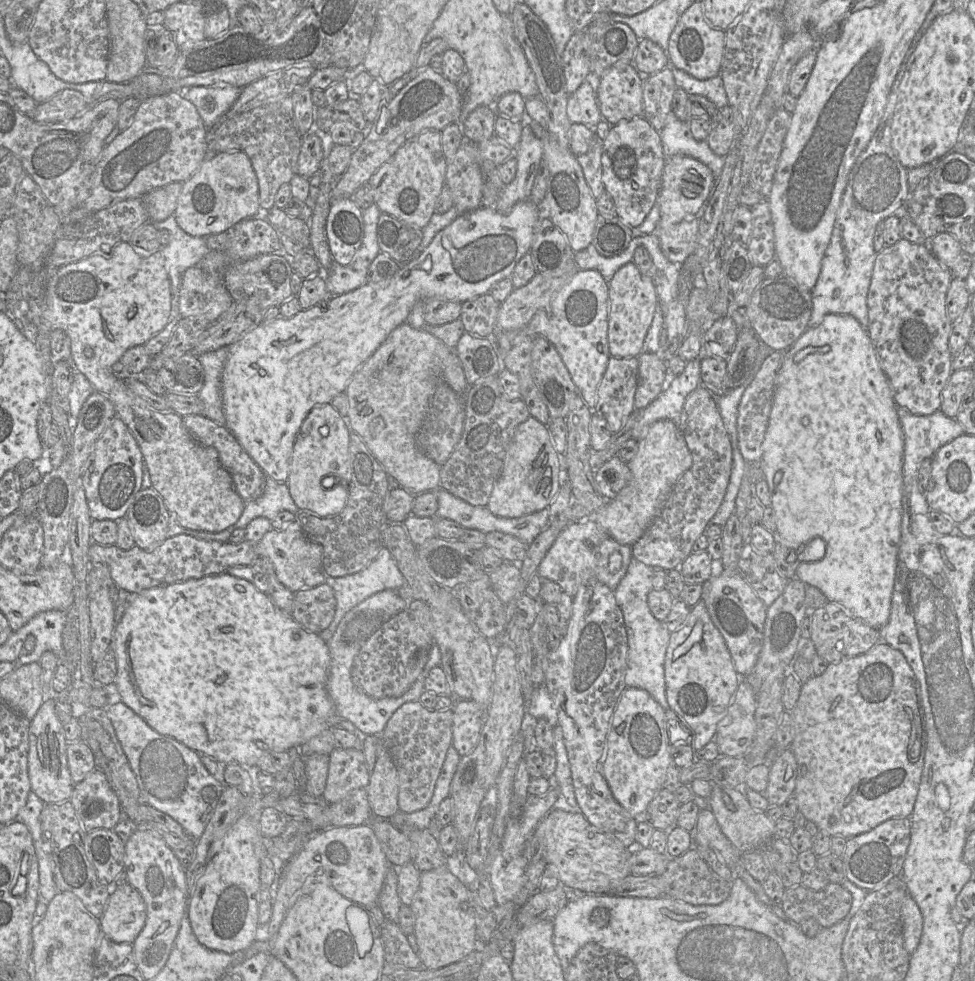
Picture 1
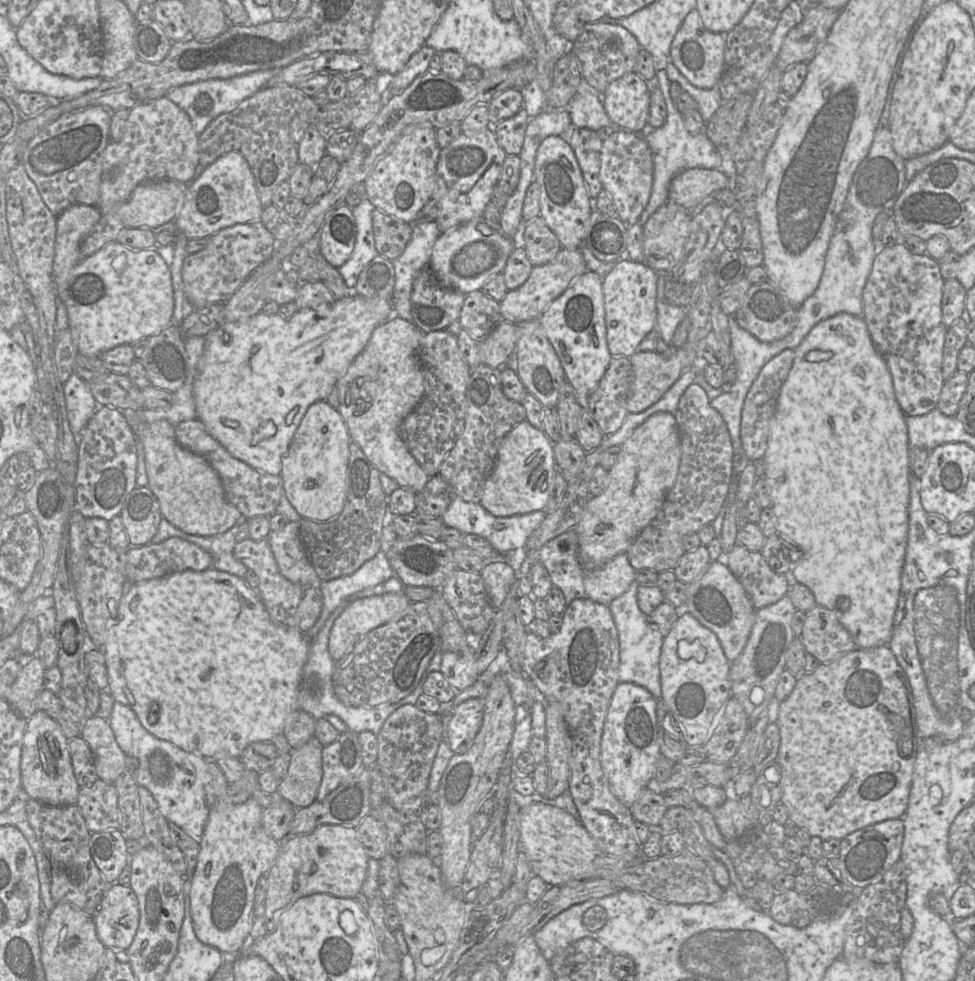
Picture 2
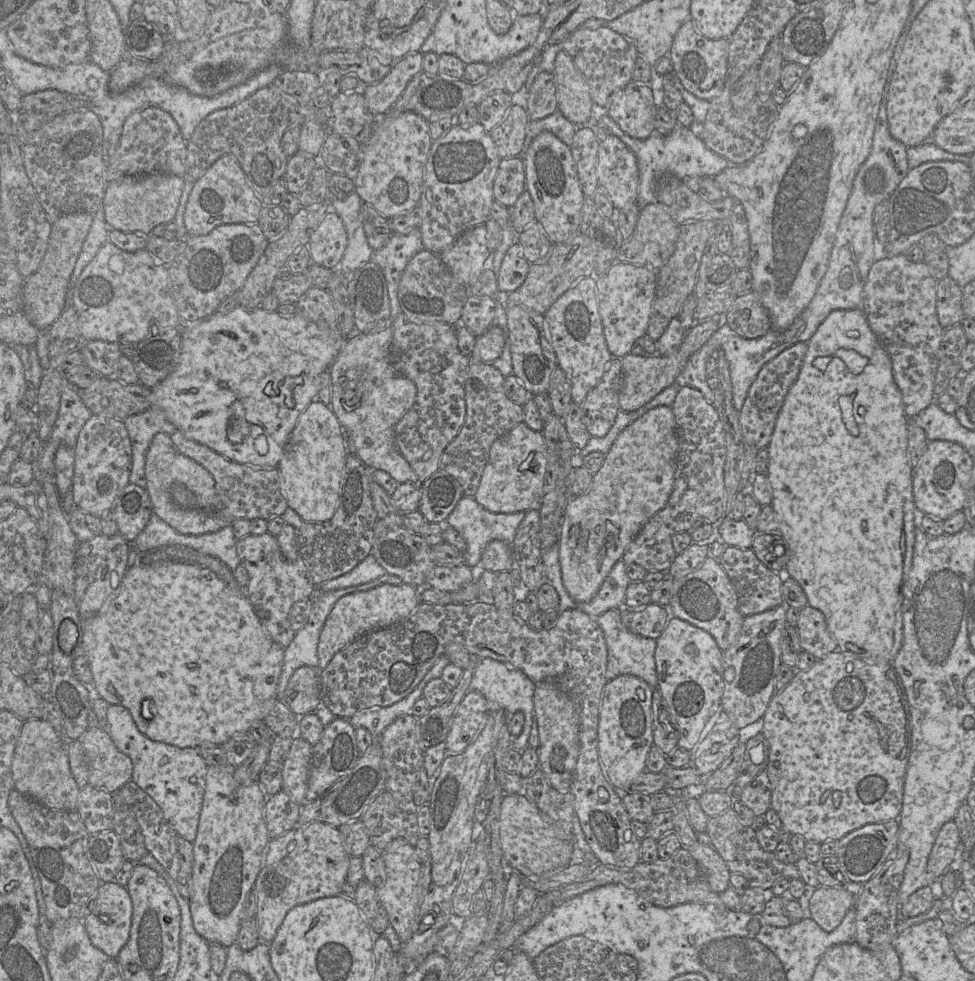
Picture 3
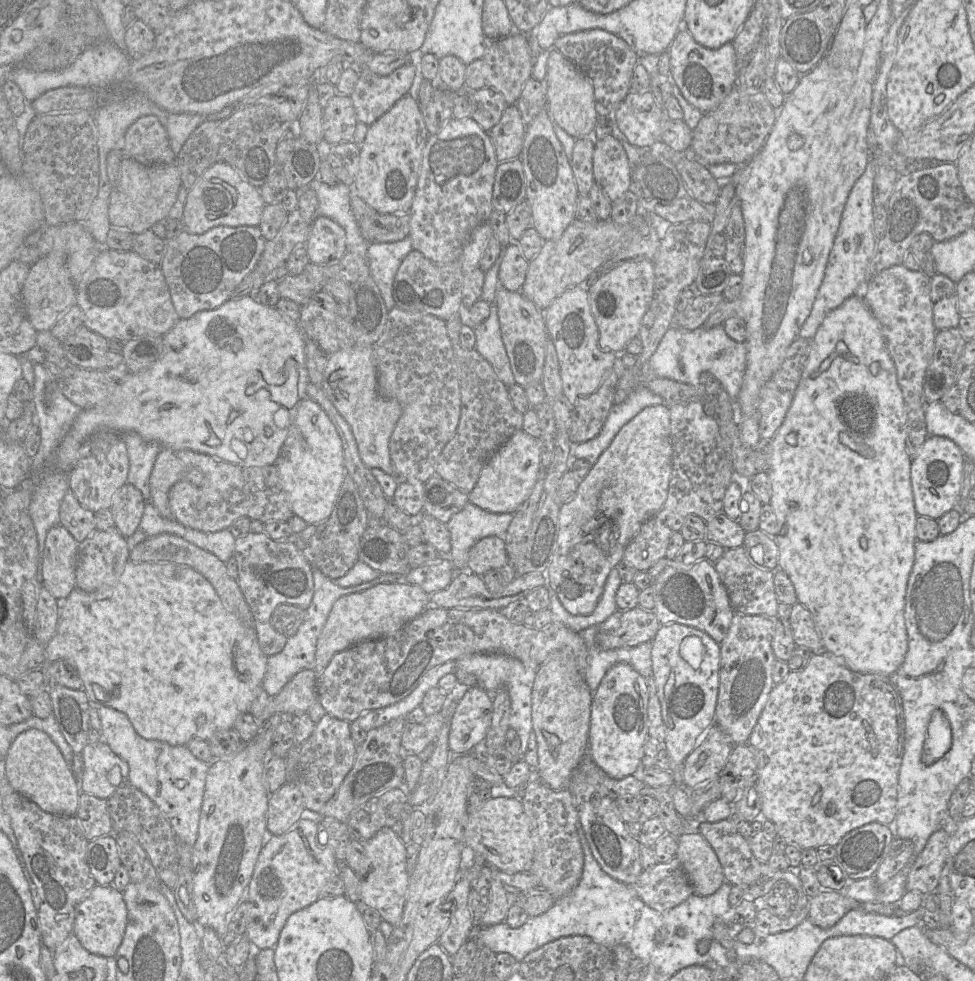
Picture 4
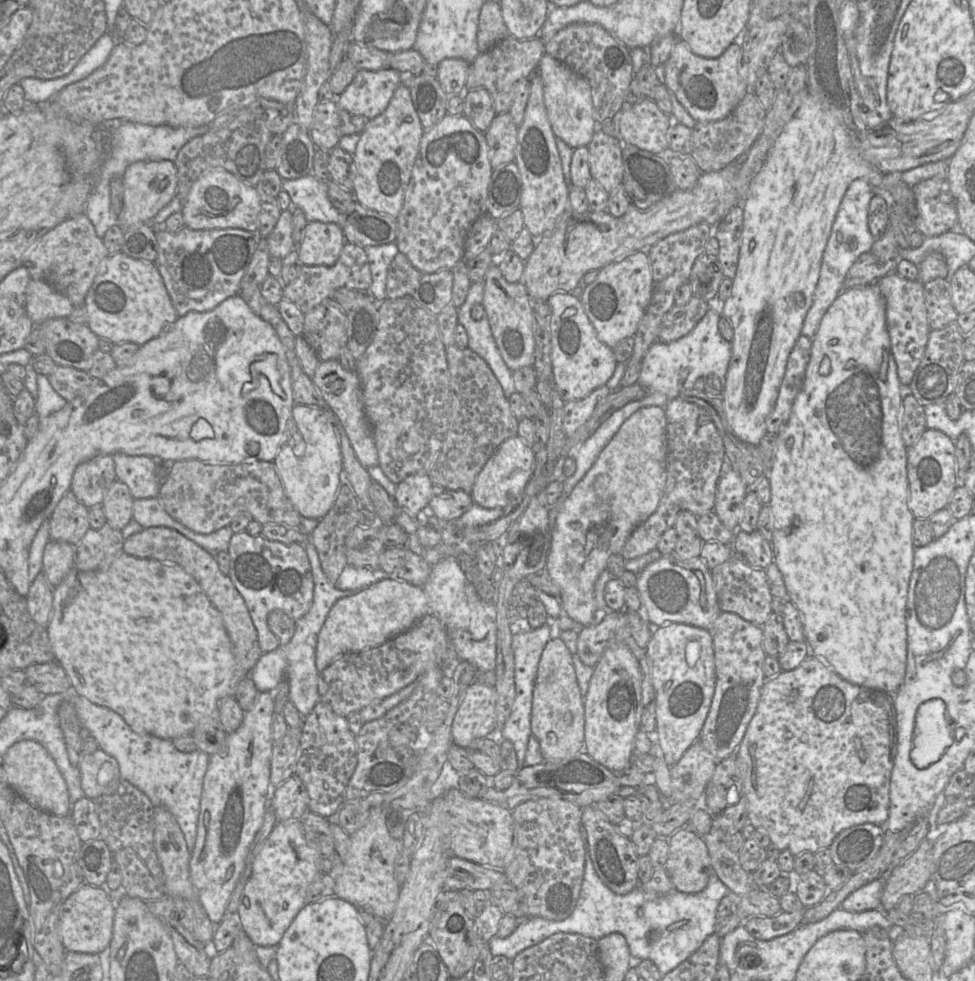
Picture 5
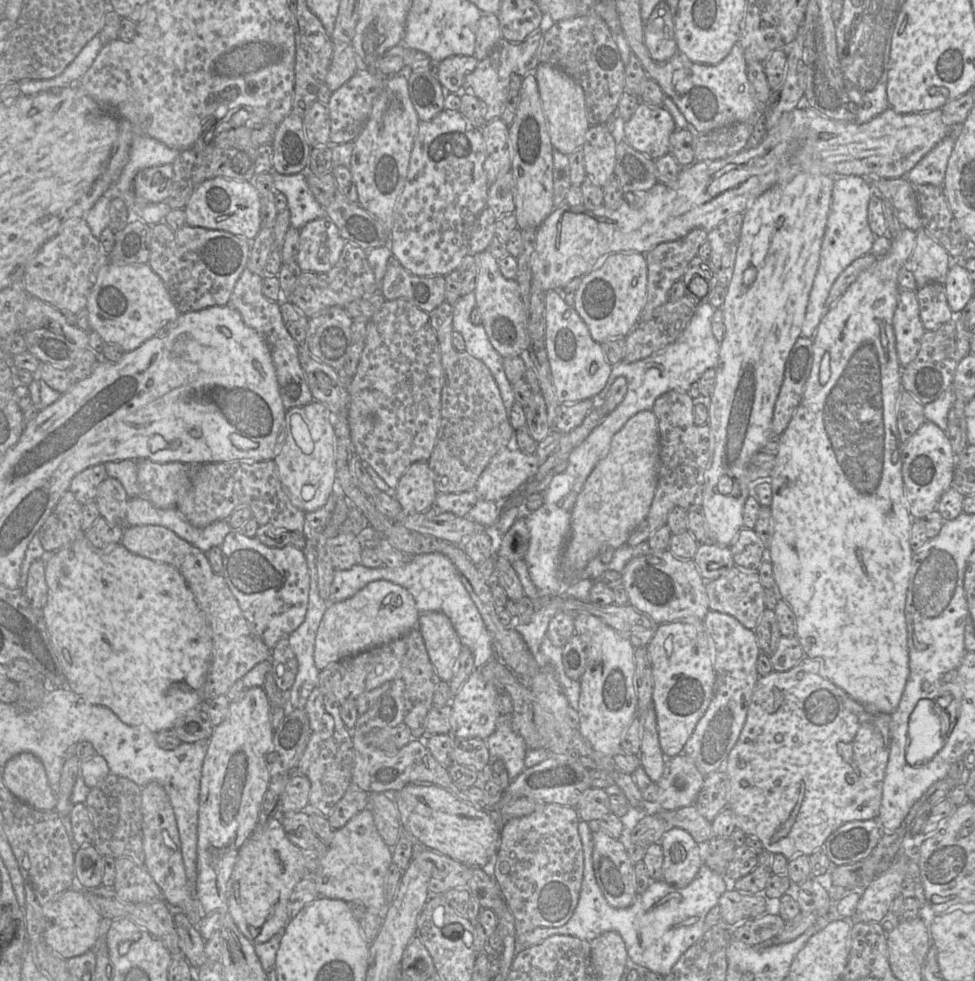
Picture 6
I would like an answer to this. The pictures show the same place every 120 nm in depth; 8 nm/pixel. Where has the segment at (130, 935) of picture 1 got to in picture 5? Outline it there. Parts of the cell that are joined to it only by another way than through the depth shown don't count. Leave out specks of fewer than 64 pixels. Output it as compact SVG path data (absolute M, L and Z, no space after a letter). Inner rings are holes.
M84 883L64 902L58 921L58 932L67 952L99 954L109 948L113 934L116 897L106 887Z

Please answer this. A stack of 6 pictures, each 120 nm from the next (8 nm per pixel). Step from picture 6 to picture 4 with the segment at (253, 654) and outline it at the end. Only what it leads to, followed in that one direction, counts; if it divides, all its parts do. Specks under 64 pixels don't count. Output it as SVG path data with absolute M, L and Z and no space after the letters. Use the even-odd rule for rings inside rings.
M170 533L146 537L130 550L129 558L136 563L143 562L171 562L187 565L202 574L214 587L222 603L234 613L240 621L250 628L254 628L253 614L244 598L244 595L236 579L232 578L223 561L219 560L213 553L203 550L185 539Z

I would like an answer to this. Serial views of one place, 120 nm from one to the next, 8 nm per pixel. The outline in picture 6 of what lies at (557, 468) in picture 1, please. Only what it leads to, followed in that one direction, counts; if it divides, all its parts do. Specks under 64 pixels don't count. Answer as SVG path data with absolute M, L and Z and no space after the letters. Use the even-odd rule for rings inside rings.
M501 449L477 480L474 489L479 500L503 502L534 478L539 466L536 454Z

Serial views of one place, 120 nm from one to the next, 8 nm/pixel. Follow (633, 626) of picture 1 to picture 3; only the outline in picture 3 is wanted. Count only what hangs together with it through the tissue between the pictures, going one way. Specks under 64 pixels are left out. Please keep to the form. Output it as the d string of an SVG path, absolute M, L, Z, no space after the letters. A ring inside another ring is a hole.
M611 609L596 618L607 645L606 678L609 681L622 674L630 674L644 680L655 689L658 685L655 661L657 640L630 632L621 622L621 611L622 609Z

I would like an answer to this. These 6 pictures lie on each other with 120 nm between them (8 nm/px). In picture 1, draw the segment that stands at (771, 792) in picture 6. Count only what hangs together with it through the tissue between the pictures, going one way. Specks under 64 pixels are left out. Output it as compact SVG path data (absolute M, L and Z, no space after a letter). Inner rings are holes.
M880 641L875 646L873 646L871 649L869 649L867 652L857 655L851 658L842 659L839 662L835 663L829 663L827 669L825 672L819 676L813 676L808 681L803 683L799 699L795 705L795 707L790 711L792 715L792 721L793 721L793 727L794 727L794 739L790 745L790 748L792 752L794 753L794 756L796 758L797 764L798 764L798 774L796 779L796 787L794 790L793 795L795 796L799 811L804 815L804 817L813 823L818 827L819 831L826 832L829 836L835 836L839 835L846 839L849 839L851 837L860 835L862 833L868 832L881 824L882 822L895 818L895 817L910 817L913 809L914 804L916 801L916 797L918 794L920 781L921 781L921 775L923 771L924 766L924 757L925 757L925 751L926 751L926 733L925 729L923 728L923 720L921 719L921 696L920 696L920 686L918 683L918 680L911 669L910 665L908 664L906 658L897 649L892 648L885 642Z

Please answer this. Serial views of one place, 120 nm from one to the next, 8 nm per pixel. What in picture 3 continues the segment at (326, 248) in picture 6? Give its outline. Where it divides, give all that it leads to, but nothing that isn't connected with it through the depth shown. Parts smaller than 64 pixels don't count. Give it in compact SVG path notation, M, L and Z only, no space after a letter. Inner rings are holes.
M328 211L307 243L312 263L338 270L347 241L342 219Z

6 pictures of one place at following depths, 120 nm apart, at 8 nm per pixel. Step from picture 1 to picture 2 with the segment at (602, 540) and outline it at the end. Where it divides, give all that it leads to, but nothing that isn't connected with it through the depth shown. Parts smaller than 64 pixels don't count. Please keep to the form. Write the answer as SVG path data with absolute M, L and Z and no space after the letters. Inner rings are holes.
M575 528L551 539L539 550L526 550L525 563L529 567L540 561L551 578L553 586L564 593L567 606L575 599L590 599L594 602L607 605L625 593L635 581L635 569L629 562L626 553L621 553L608 560L599 568L589 570L583 567L579 560L579 538Z

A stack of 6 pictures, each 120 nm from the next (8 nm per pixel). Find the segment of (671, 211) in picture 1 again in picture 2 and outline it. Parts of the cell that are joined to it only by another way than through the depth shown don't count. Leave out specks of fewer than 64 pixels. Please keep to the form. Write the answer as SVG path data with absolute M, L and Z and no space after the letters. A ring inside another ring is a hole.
M692 168L676 175L669 187L669 200L695 212L713 193L730 187L729 177L717 169Z

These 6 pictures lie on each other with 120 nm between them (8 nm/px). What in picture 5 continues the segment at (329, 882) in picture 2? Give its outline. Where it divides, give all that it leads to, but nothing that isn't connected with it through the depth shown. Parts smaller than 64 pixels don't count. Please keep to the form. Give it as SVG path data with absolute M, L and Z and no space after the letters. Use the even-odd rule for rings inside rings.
M300 820L278 822L253 858L252 872L241 894L238 907L242 930L255 946L274 946L280 942L283 934L305 903L306 891L318 872L318 861L323 857L318 850L310 847L304 835Z

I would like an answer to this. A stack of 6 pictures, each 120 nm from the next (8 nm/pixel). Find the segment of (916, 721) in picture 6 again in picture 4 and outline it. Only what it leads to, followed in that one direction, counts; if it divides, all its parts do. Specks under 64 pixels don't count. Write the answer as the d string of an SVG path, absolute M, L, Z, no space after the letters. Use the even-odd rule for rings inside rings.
M941 710L932 713L927 738L923 745L921 760L925 765L931 765L949 751L952 744L950 723Z

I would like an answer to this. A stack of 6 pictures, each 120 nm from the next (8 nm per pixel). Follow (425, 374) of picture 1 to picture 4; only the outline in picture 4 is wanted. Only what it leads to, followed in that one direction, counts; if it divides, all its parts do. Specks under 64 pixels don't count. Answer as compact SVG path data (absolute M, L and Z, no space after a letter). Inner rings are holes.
M373 347L339 348L330 354L324 371L322 388L350 426L362 462L369 469L379 468L391 476L396 476L389 453L389 441L403 409L398 400L387 398L379 391Z

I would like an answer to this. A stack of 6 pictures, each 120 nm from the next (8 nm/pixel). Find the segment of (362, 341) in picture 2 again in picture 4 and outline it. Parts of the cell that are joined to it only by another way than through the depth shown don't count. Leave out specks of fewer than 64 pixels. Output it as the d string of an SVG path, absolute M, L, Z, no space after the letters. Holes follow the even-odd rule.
M244 296L238 299L230 298L216 309L203 310L188 319L179 319L174 327L163 336L163 352L150 368L140 373L129 373L124 379L117 381L113 393L107 397L104 405L97 405L90 409L81 410L55 452L54 468L69 473L77 462L78 452L82 444L100 430L110 430L118 433L133 431L138 433L142 438L156 441L162 447L169 448L174 452L192 450L244 467L263 467L274 464L289 433L289 428L280 428L275 424L275 413L280 409L286 409L291 427L295 421L301 402L308 398L306 389L310 380L305 357L306 338L308 337L301 331L297 322L291 320L275 306L266 306L251 296Z

